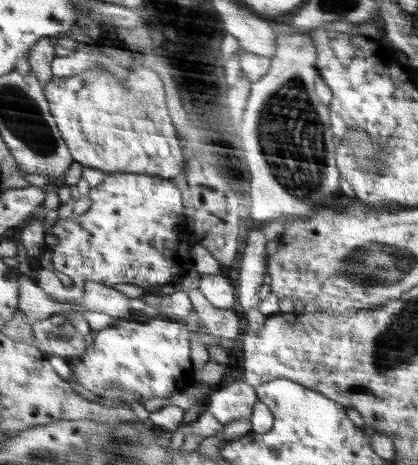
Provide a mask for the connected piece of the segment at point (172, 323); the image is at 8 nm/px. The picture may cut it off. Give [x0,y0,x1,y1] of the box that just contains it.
[68,316,194,404]

